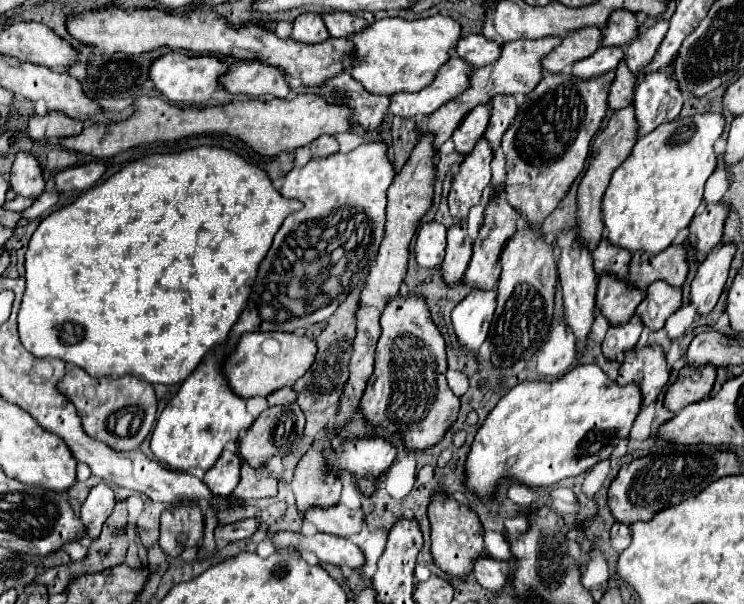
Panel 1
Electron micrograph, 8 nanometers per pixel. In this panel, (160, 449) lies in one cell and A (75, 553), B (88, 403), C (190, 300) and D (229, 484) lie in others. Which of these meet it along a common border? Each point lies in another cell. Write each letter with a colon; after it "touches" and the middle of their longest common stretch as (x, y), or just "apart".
A: apart
B: touches (154, 423)
C: touches (196, 367)
D: touches (216, 461)

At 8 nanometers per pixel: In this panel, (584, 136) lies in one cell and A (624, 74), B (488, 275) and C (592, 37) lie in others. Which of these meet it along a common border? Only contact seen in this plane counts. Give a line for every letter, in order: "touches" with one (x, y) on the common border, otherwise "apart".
A: touches (609, 88)
B: touches (513, 208)
C: touches (556, 72)

